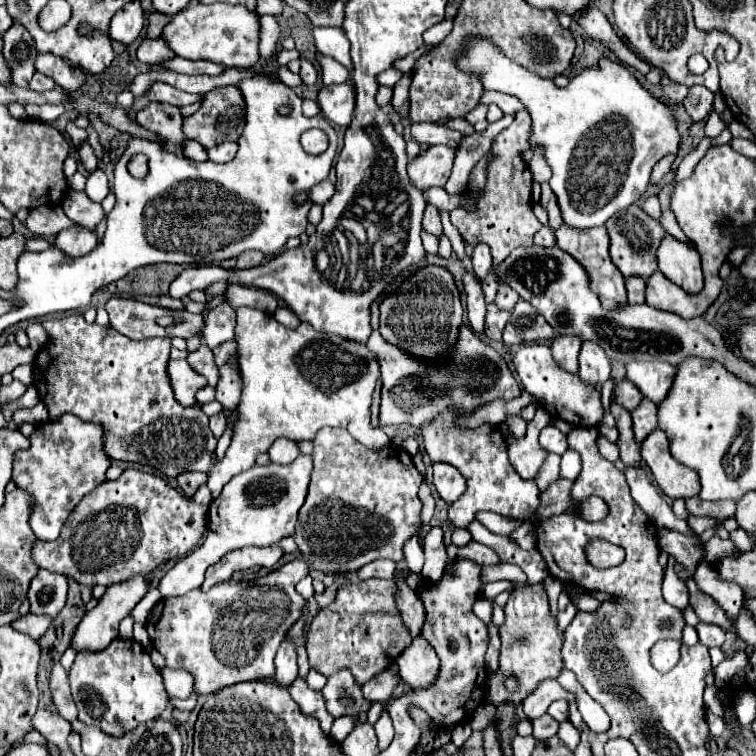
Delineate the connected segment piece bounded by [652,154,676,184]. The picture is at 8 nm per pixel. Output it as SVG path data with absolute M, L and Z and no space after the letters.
M668 154L668 156L664 156L664 158L654 166L654 170L652 170L652 184L660 182L660 180L670 172L670 166L672 166L674 160L676 160L676 154Z

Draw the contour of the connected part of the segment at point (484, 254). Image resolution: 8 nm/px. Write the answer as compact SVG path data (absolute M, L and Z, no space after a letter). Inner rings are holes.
M476 244L474 246L474 254L472 254L472 262L474 262L474 272L480 278L486 278L486 274L490 272L490 266L492 266L490 248L486 244Z

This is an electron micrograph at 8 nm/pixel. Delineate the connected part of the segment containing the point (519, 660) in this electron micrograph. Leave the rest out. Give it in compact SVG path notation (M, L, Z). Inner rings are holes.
M538 582L538 584L526 584L526 586L516 588L510 594L510 600L508 600L504 612L506 612L506 622L500 628L500 640L502 640L500 666L488 678L488 690L486 690L486 700L492 702L494 706L504 704L504 702L518 704L520 700L524 700L526 694L530 694L530 690L534 690L540 684L542 678L544 680L558 678L558 674L562 670L562 658L560 658L562 638L558 634L556 620L550 614L544 584ZM508 674L518 678L518 682L520 682L518 692L508 692L504 688L502 682L504 682L504 676L508 676Z

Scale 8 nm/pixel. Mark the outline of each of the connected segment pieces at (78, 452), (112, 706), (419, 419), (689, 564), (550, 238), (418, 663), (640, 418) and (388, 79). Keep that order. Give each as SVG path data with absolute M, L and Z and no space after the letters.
M62 414L58 420L48 420L44 424L36 424L32 436L28 436L30 446L26 450L16 450L12 462L12 480L16 486L32 496L30 508L30 528L40 540L54 540L60 536L60 530L74 510L74 506L106 482L106 470L110 468L110 456L104 452L104 428L100 424L90 424L78 420L74 414Z
M112 640L102 652L78 654L70 670L70 688L78 706L78 720L100 726L112 738L158 718L168 704L162 676L136 640Z
M462 326L462 336L458 336L458 348L452 352L450 364L428 366L414 360L412 356L406 356L406 352L398 352L398 348L386 344L380 332L372 334L366 346L380 364L380 426L408 422L420 428L422 422L430 422L430 418L446 406L456 404L476 408L494 398L512 400L520 394L520 386L516 384L506 360L496 350L486 346L468 326Z
M658 528L658 544L670 556L674 556L676 562L686 566L686 574L678 574L682 580L686 580L686 576L694 574L694 564L698 564L698 560L702 560L702 552L698 550L698 546L692 538L686 538L686 536L678 534L676 530Z
M540 228L540 230L534 234L534 244L536 244L536 246L554 246L554 244L556 244L554 232L550 232L550 228Z
M422 636L412 640L412 644L398 656L396 664L400 666L402 680L414 690L432 686L440 670L440 660L434 648Z
M642 400L638 404L638 408L634 408L632 412L632 420L634 420L634 434L636 434L636 442L642 442L652 430L656 430L658 422L656 422L656 404L652 400Z
M388 68L386 72L378 74L378 84L382 84L382 86L394 86L400 78L402 78L402 72L398 72L394 68Z

